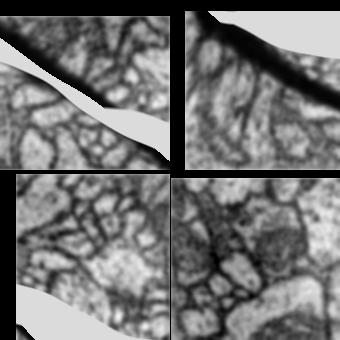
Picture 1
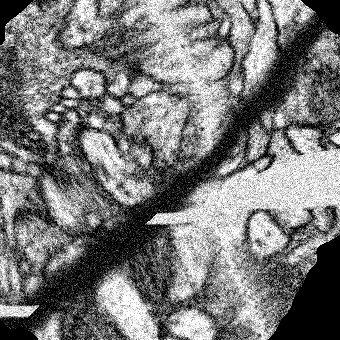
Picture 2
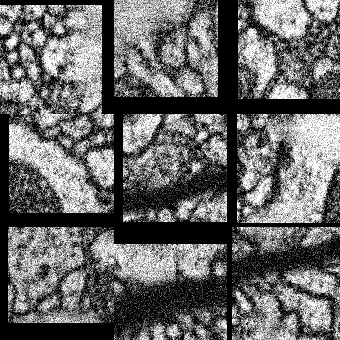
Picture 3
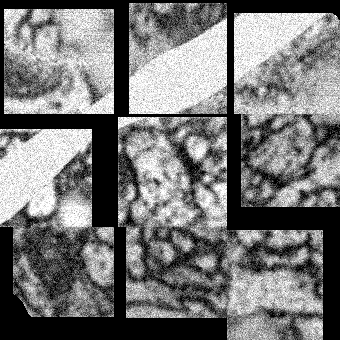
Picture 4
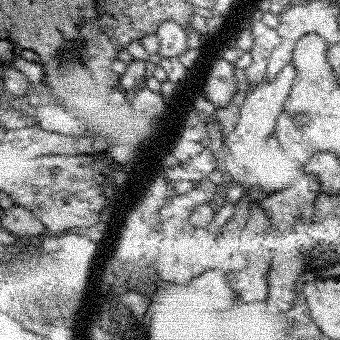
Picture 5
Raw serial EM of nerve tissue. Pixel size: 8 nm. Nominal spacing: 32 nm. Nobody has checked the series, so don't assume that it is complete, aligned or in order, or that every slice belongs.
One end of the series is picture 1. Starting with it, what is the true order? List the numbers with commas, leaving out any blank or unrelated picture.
1, 4, 5, 3, 2

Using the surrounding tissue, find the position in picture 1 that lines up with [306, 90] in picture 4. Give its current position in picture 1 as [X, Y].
[330, 69]

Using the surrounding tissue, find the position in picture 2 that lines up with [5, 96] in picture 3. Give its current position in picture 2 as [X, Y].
[26, 118]

